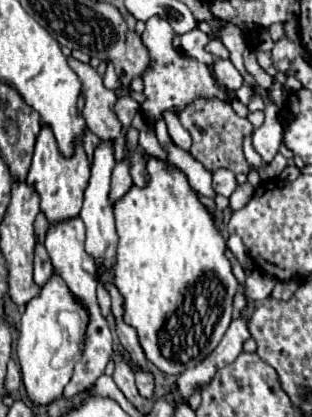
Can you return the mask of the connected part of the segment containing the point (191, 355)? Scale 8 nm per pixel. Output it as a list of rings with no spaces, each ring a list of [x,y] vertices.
[[[151,154],[143,156],[147,160],[149,182],[145,186],[133,184],[129,192],[113,206],[119,232],[113,274],[115,286],[125,298],[123,318],[137,330],[147,360],[165,374],[179,376],[183,370],[195,368],[203,362],[221,342],[231,322],[231,300],[239,292],[241,284],[233,276],[231,262],[225,256],[225,238],[221,230],[217,230],[211,212],[201,204],[197,192],[189,186],[185,172],[177,166],[167,170],[165,160]]]

